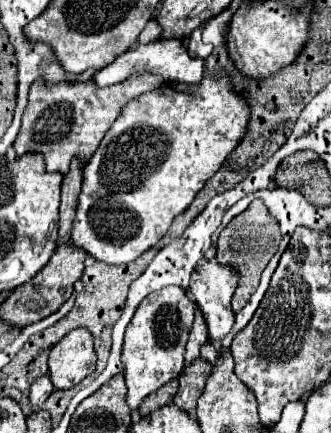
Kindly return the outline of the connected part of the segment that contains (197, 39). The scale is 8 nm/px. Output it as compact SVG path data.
M202 26L196 28L188 38L188 54L190 58L208 58L212 52L212 44L202 42Z

